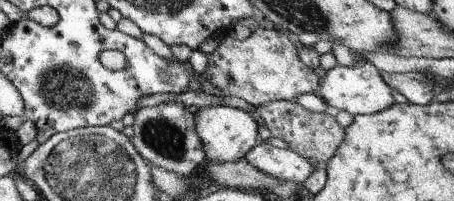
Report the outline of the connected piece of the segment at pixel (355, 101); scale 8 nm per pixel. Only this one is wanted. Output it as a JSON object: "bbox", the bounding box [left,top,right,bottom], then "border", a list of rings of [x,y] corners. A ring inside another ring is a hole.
{"bbox":[315,63,396,116],"border":[[[362,63],[357,67],[336,65],[320,78],[319,89],[315,91],[315,95],[319,95],[330,105],[331,112],[346,111],[353,116],[378,113],[396,104],[393,89],[385,83],[379,70],[371,63]]]}

